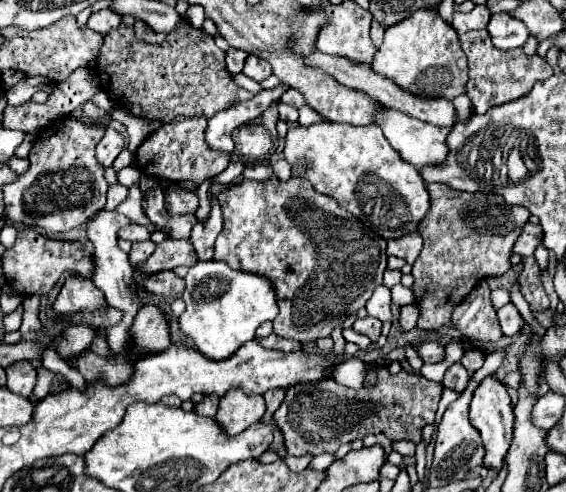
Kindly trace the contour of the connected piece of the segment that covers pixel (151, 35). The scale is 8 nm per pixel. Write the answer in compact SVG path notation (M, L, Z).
M135 21L135 37L137 37L137 41L157 45L157 43L161 43L161 41L163 41L167 35L157 35L157 33L155 33L151 27L145 27L145 23Z

